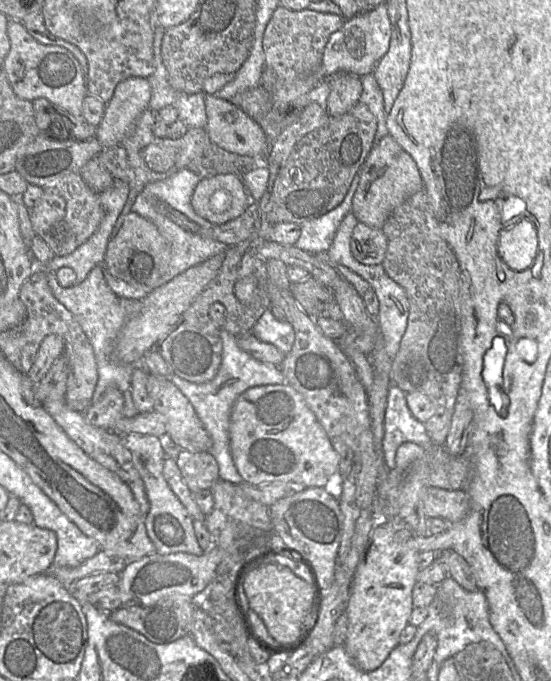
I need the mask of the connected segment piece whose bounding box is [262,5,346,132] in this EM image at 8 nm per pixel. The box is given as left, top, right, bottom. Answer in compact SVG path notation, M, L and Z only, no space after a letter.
M279 5L274 11L266 26L262 44L265 64L277 76L271 91L272 108L269 118L281 129L281 132L300 118L311 101L307 98L307 93L322 80L327 80L321 71L323 51L330 35L340 29L345 20L340 15L307 8L294 11Z

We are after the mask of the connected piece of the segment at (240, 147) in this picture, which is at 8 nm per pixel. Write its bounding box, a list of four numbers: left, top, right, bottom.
[205,94,270,158]

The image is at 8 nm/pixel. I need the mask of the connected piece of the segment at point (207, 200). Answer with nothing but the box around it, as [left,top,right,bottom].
[191,173,250,225]

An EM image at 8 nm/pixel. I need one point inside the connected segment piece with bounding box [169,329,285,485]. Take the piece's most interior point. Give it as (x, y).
(212, 401)

